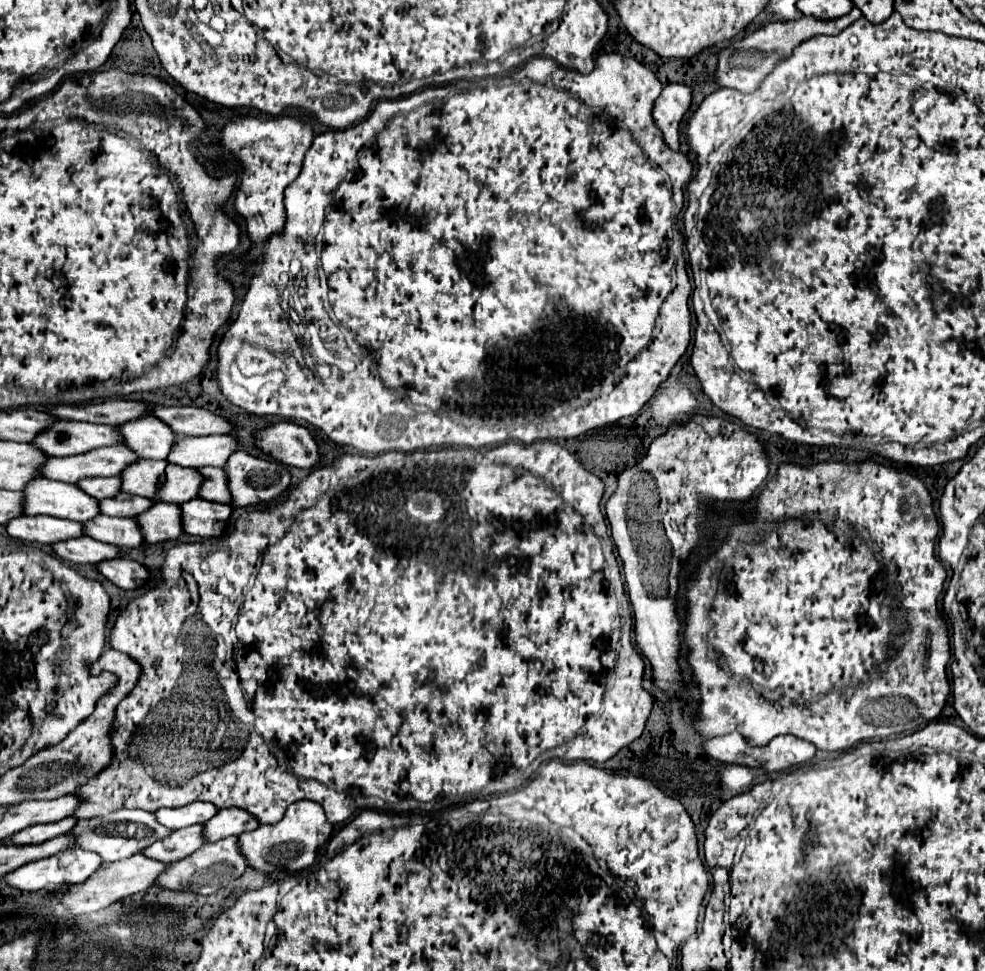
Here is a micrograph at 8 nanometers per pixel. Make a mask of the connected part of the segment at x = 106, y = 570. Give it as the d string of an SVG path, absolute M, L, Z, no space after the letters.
M112 558L98 564L98 572L124 590L140 588L148 580L148 570L130 558Z

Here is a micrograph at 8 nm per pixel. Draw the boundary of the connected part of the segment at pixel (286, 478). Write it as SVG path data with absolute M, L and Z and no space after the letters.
M234 452L224 466L224 472L228 476L228 488L230 488L230 496L232 496L230 506L232 508L270 502L276 496L280 496L290 484L290 472L284 464L278 464L268 458L256 458L246 452Z

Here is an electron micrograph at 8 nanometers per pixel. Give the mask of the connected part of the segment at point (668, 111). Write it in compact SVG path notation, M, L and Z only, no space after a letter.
M666 84L652 108L652 118L674 152L680 146L680 122L690 108L690 88L684 84Z

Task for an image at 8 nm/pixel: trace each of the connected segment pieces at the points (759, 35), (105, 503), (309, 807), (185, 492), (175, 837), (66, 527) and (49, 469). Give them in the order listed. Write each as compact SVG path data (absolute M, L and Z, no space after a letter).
M852 8L846 16L838 18L838 20L810 20L810 18L800 18L800 20L778 20L778 22L768 22L764 26L760 26L758 30L754 30L752 34L748 34L746 38L730 44L728 48L724 48L720 54L718 54L718 66L716 66L716 72L714 72L714 82L720 86L720 88L734 88L742 94L748 94L748 92L754 92L754 88L758 88L760 80L766 78L766 74L770 72L770 68L774 68L774 64L786 56L790 56L790 50L812 38L812 36L818 36L818 34L840 34L846 26L850 26L852 22L856 22L858 18L862 18L862 14L858 12L858 8Z
M118 492L114 498L100 500L98 508L100 508L100 514L106 514L106 516L134 518L134 516L138 516L138 512L144 512L146 508L150 508L150 504L154 504L150 498Z
M300 800L298 804L292 804L286 810L280 822L264 824L252 832L244 832L238 838L238 848L246 858L248 866L252 866L254 870L260 870L264 874L284 872L284 870L298 872L314 862L316 850L322 848L330 836L332 836L332 824L326 820L322 808L318 808L318 804L310 800Z
M174 464L166 466L166 480L158 488L156 496L152 498L154 502L172 502L172 504L182 504L186 500L198 498L198 470L192 468L178 468Z
M194 824L188 828L180 828L162 840L156 840L148 848L144 848L142 854L146 858L170 864L182 860L182 856L190 856L190 852L198 850L200 846L202 846L202 826Z
M18 516L6 524L6 532L10 538L40 544L54 544L84 534L82 524L74 524L72 520L58 520L54 516Z
M104 446L78 456L48 458L40 468L40 476L74 484L76 480L92 476L118 476L120 470L134 460L138 460L138 456L126 452L122 446Z

